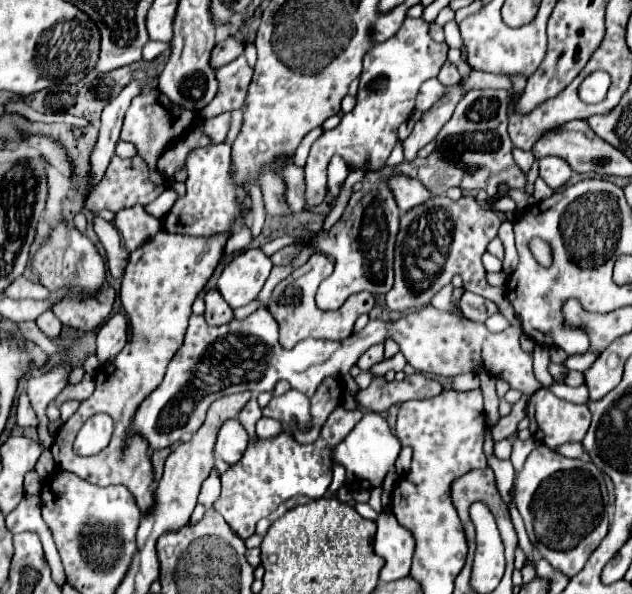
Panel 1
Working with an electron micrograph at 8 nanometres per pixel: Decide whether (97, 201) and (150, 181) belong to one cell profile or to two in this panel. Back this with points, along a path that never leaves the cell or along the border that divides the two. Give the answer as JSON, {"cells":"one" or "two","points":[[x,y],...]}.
{"cells":"one","points":[[124,191]]}

